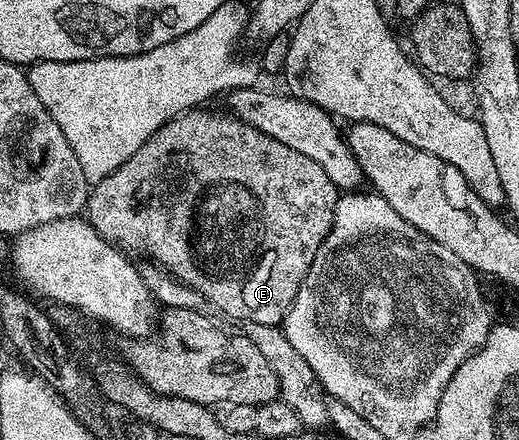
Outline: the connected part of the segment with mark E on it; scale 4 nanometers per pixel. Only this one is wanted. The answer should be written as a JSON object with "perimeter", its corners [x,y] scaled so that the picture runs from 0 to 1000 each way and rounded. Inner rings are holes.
{"perimeter":[[[378,245],[343,259],[328,277],[314,282],[314,291],[306,291],[306,300],[299,300],[299,309],[291,309],[291,318],[283,318],[276,336],[268,336],[268,345],[252,355],[252,364],[245,364],[245,373],[222,382],[214,400],[177,416],[168,461],[168,500],[179,511],[183,527],[198,536],[198,545],[231,561],[235,570],[250,580],[289,577],[303,593],[297,598],[304,607],[316,609],[341,639],[382,659],[405,686],[412,707],[428,705],[430,711],[443,714],[464,732],[541,741],[549,727],[549,711],[557,707],[557,693],[568,682],[599,609],[599,591],[607,591],[607,573],[615,573],[622,545],[638,527],[653,448],[651,427],[638,409],[638,400],[630,400],[630,391],[622,391],[622,382],[607,373],[607,364],[584,355],[584,345],[568,345],[568,336],[553,336],[553,327],[499,300],[482,277],[464,277],[434,255],[401,259],[395,250],[399,248]],[[249,459],[260,475],[272,477],[272,495],[287,505],[295,532],[249,532]]]}

